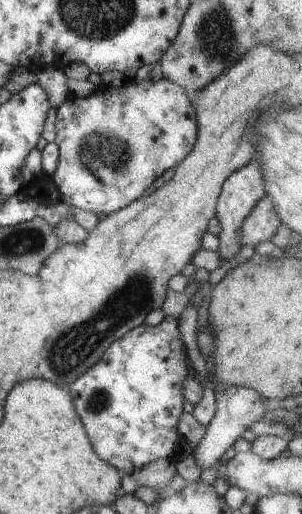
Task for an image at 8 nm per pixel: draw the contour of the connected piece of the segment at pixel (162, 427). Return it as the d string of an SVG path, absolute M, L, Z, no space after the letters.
M167 317L154 327L141 323L113 341L101 358L81 373L66 390L93 452L121 474L127 475L160 458L177 462L177 447L183 441L183 437L176 430L185 400L182 395L182 384L190 374L197 376L185 355L178 321L173 317Z

